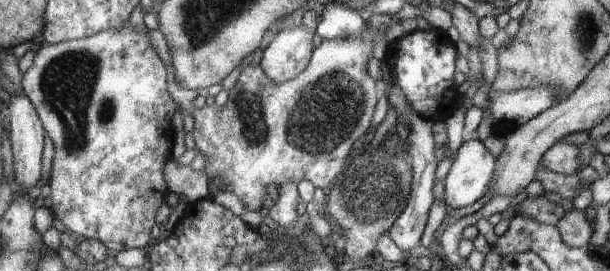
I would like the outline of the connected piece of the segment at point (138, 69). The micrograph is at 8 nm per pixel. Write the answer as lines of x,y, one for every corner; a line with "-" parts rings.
125,22
119,30
102,30
95,36
84,39
66,40
59,44
47,44
41,46
35,54
33,65
25,74
22,74
21,86
23,94
29,98
31,104
37,109
38,115
42,119
43,128
46,129
47,136
51,138
55,147
52,167
50,170
52,212
54,218
60,220
71,234
81,234
86,239
99,240
108,250
119,252
127,248
143,248
151,240
151,228
155,224
155,216
159,206
165,202
167,196
167,182
163,178
163,168
169,158
171,158
171,116
175,112
175,102
167,90
167,68
163,60
159,58
157,50
153,48
153,42
149,44
149,30
145,28
135,28
133,24

